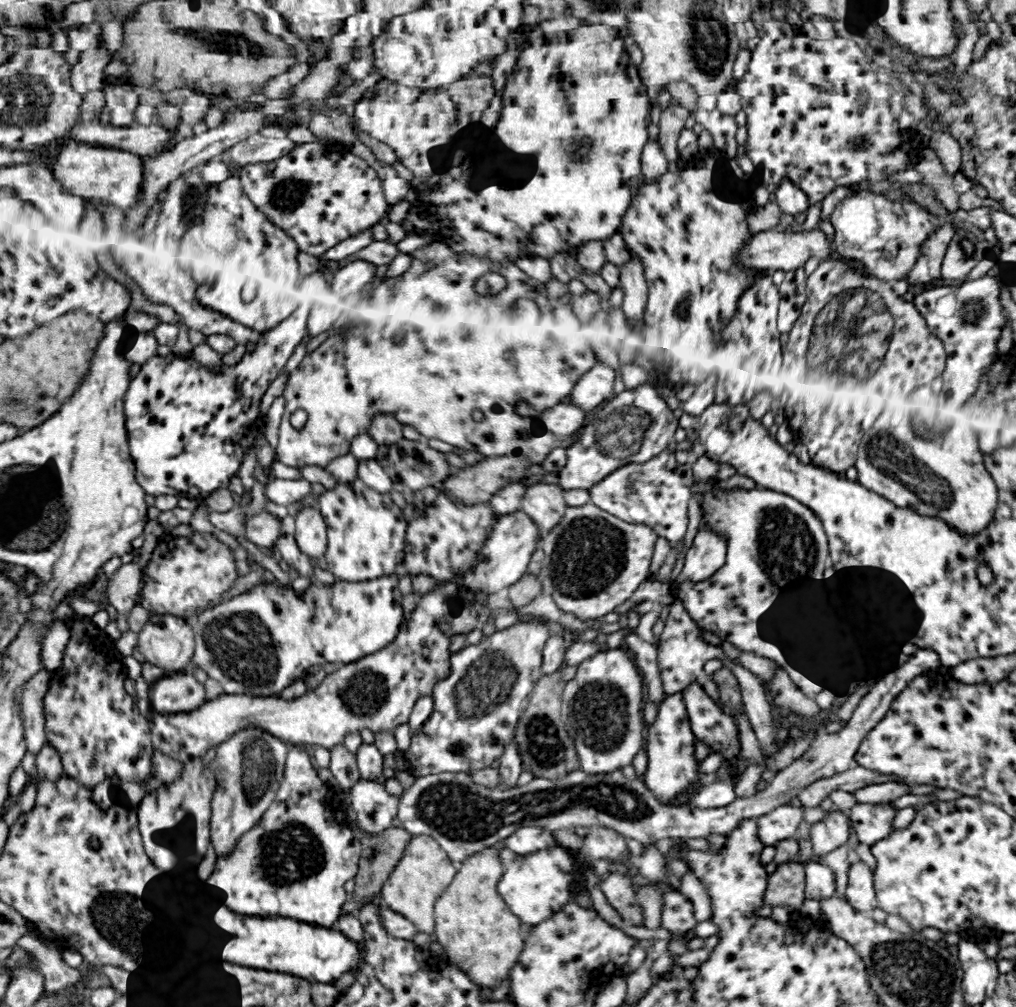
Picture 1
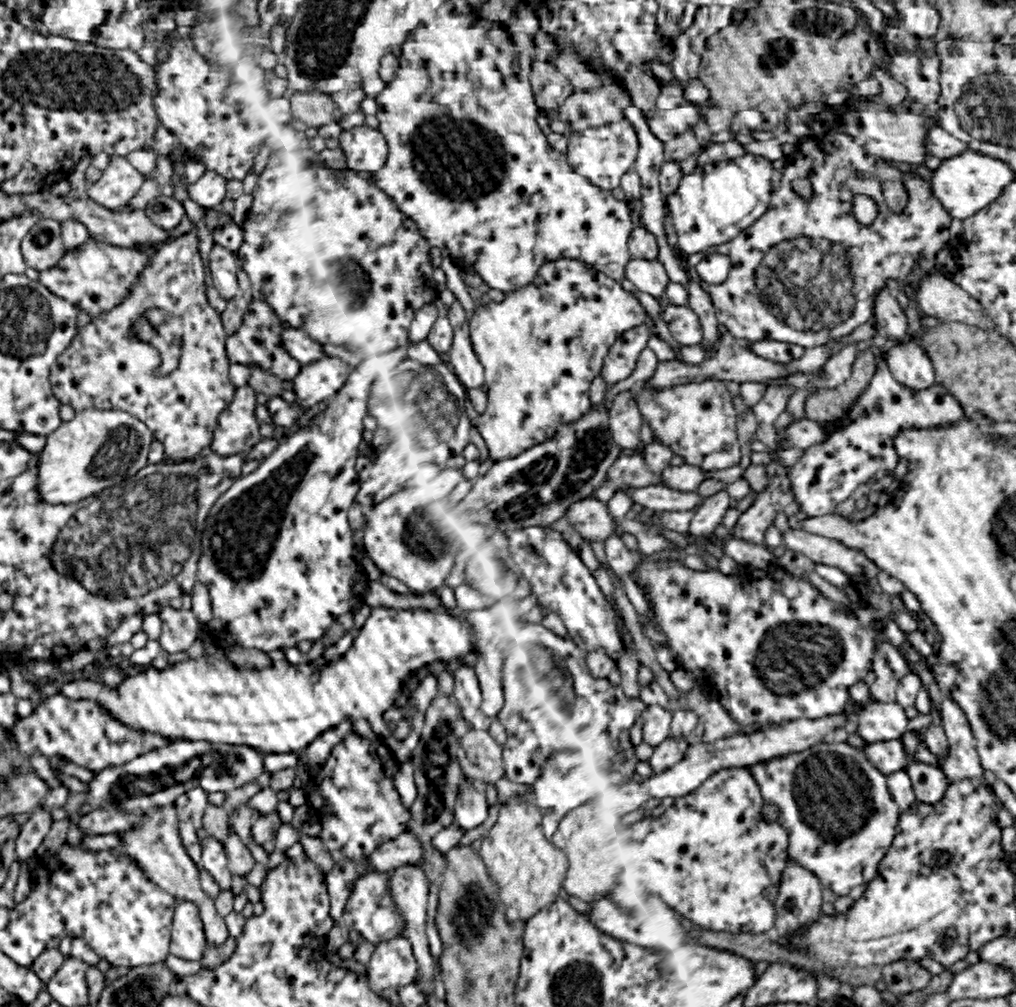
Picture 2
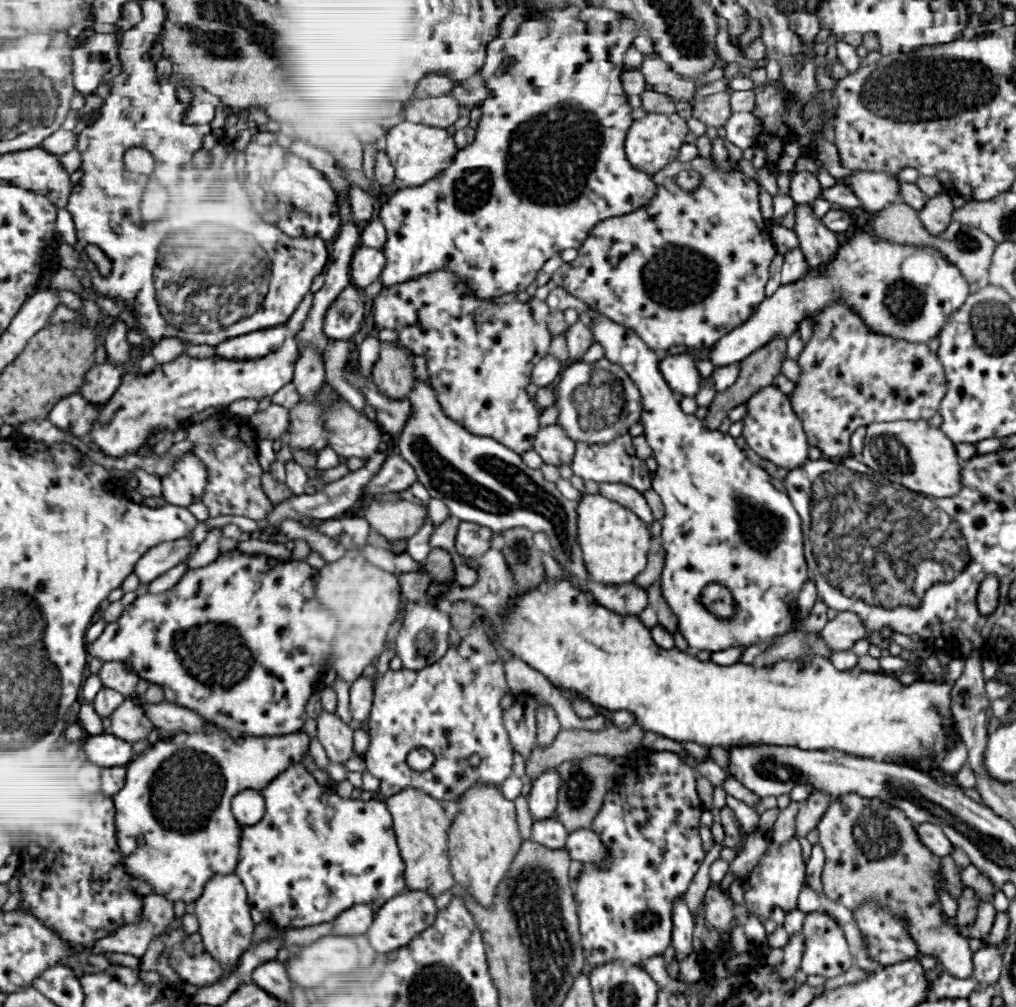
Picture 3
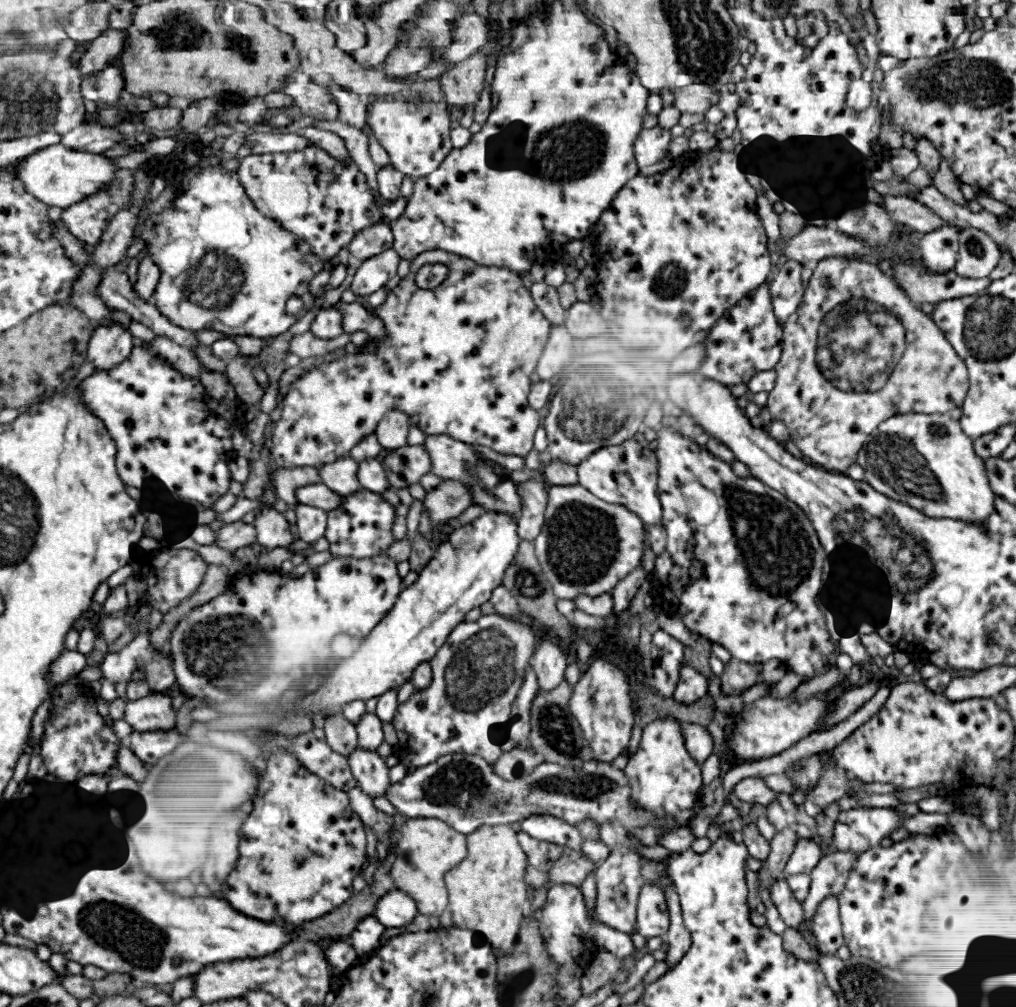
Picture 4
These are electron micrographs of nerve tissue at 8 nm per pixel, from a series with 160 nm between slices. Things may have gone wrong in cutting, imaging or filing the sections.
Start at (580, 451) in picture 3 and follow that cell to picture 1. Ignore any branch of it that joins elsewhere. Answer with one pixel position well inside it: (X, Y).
(653, 493)

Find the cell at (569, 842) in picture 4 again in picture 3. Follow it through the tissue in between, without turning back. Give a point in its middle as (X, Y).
(542, 800)

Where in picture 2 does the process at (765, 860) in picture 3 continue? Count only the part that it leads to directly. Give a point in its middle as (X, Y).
(213, 859)

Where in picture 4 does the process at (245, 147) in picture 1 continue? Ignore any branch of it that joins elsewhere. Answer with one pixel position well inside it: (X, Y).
(263, 143)

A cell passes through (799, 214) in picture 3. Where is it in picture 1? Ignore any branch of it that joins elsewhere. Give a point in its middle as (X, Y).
(846, 350)

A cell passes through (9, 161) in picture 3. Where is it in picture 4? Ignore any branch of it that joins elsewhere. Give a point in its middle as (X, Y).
(59, 177)

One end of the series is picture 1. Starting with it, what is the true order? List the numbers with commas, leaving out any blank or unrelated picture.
1, 4, 2, 3

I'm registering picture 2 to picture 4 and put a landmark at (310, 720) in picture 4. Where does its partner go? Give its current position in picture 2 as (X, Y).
(708, 726)

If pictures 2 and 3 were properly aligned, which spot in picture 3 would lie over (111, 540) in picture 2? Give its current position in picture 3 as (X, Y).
(901, 546)

